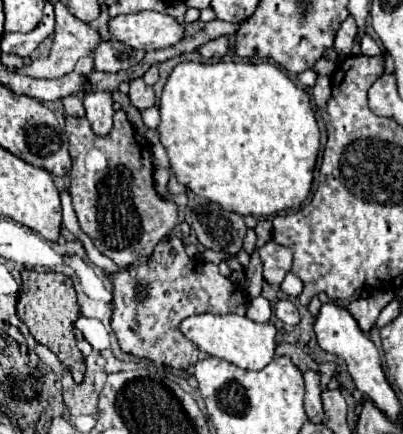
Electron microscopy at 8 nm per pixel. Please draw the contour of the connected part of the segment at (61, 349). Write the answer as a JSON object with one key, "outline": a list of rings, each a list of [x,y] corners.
{"outline":[[[23,270],[21,272],[23,278],[23,290],[17,302],[17,316],[25,322],[25,326],[29,328],[31,336],[47,346],[53,354],[57,354],[57,358],[69,368],[69,372],[73,374],[73,380],[77,384],[83,382],[85,378],[85,358],[77,348],[77,340],[75,340],[75,320],[81,316],[81,308],[77,304],[77,292],[73,286],[73,280],[65,274],[55,274],[55,272],[35,272],[35,270]]]}

